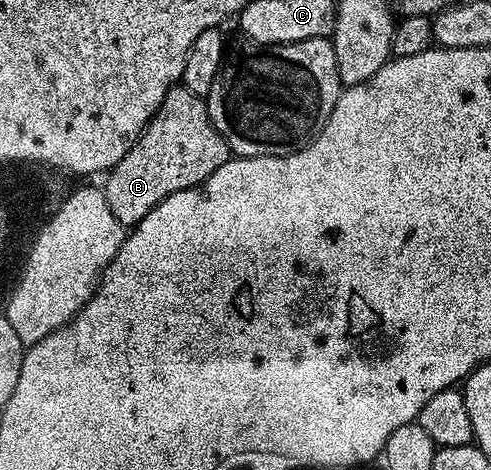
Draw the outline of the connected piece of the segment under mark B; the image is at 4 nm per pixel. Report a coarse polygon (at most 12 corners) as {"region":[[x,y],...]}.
{"region":[[176,83],[106,174],[134,227],[227,160],[206,100]]}

